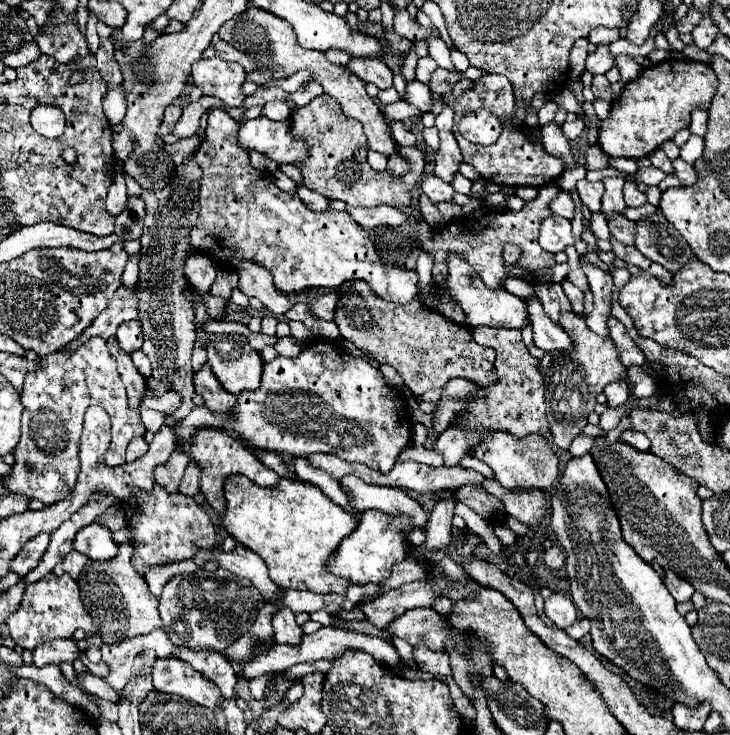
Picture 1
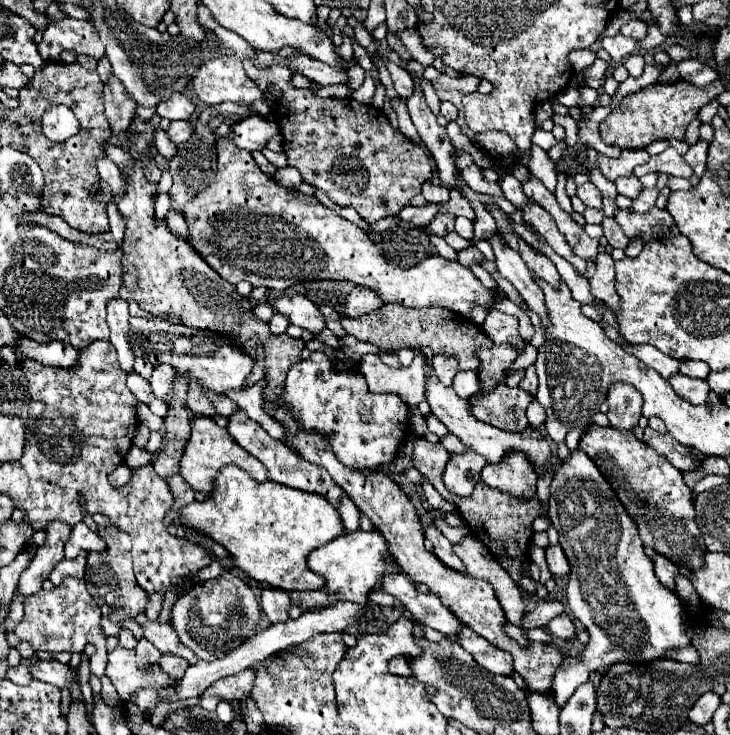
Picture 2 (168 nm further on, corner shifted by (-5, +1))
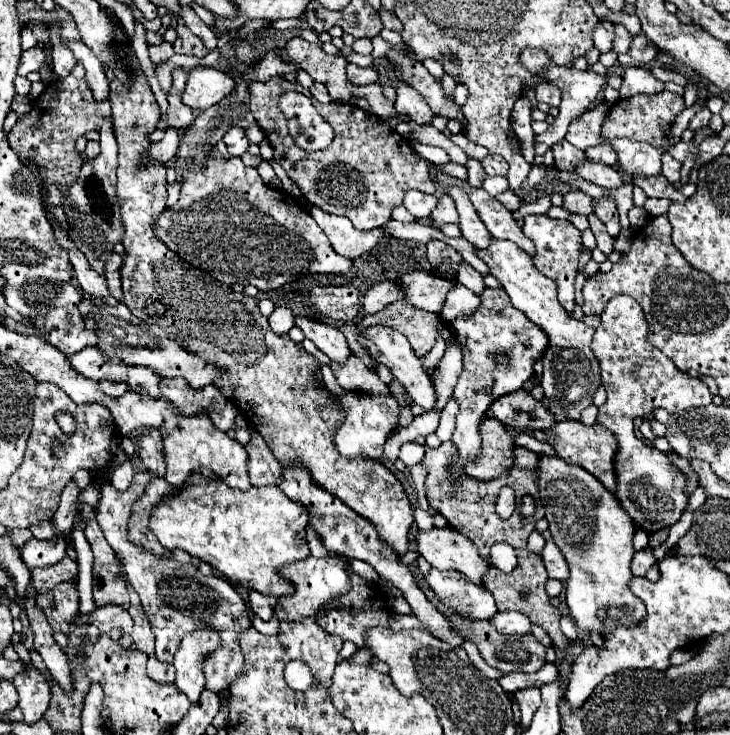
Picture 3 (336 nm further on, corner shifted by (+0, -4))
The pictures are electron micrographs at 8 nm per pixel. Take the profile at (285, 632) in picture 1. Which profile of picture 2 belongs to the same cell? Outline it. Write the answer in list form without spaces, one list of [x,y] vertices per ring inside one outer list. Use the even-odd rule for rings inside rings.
[[[283,589],[263,591],[259,605],[271,623],[285,623],[289,619],[291,599],[289,599],[289,593]]]

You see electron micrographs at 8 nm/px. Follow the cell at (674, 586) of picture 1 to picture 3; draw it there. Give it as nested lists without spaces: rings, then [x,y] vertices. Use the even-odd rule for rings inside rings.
[[[648,546],[648,548],[640,550],[640,552],[634,552],[632,564],[630,564],[630,568],[632,568],[632,574],[634,574],[634,576],[644,576],[644,574],[648,572],[648,568],[656,562],[656,558],[654,558],[654,554],[652,554],[650,550],[652,550],[652,548]]]

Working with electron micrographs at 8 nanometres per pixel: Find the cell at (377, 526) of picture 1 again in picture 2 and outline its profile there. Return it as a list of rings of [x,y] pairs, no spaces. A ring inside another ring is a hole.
[[[357,529],[357,531],[347,533],[339,539],[333,539],[331,543],[315,549],[309,555],[307,563],[309,563],[311,571],[323,575],[327,579],[327,583],[319,591],[289,593],[291,601],[301,605],[303,611],[313,611],[315,607],[323,609],[323,607],[333,605],[337,601],[337,599],[329,599],[329,595],[333,595],[333,593],[339,593],[341,601],[355,601],[355,603],[363,605],[363,603],[367,603],[367,595],[375,587],[375,583],[379,583],[387,575],[395,575],[401,571],[399,565],[395,563],[393,555],[391,555],[391,551],[389,551],[385,537],[377,529],[373,529],[373,531]]]

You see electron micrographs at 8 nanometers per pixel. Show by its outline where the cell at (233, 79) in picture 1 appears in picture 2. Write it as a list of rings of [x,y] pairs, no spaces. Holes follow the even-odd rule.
[[[231,53],[211,61],[205,61],[191,81],[197,97],[207,105],[231,103],[253,103],[253,101],[276,101],[279,96],[265,95],[253,79],[247,77],[243,63]]]

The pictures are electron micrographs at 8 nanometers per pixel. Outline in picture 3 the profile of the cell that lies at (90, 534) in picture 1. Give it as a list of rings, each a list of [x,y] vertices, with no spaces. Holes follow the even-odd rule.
[[[58,536],[52,540],[36,540],[30,538],[22,548],[20,548],[20,558],[28,566],[28,570],[34,570],[38,566],[50,566],[56,564],[66,556],[66,544],[70,540],[64,538],[60,540]]]

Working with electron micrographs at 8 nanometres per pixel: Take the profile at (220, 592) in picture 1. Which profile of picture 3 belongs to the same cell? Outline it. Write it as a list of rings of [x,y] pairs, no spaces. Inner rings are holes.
[[[200,628],[200,630],[194,630],[190,636],[186,636],[186,640],[182,640],[174,656],[174,662],[172,662],[176,668],[174,686],[178,688],[178,692],[186,694],[192,704],[198,702],[204,690],[202,660],[216,646],[218,646],[218,632],[214,634],[208,628]]]

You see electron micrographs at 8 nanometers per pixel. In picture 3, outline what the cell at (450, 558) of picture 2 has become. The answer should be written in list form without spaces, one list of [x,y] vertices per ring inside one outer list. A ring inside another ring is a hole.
[[[436,568],[430,570],[426,576],[426,582],[430,590],[436,594],[436,598],[450,608],[452,612],[474,618],[474,620],[488,620],[496,614],[494,596],[484,586],[478,586],[470,582],[460,572],[440,572]]]

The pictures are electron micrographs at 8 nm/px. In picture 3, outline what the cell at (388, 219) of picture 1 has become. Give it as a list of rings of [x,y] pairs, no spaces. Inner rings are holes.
[[[448,194],[440,196],[438,206],[432,210],[432,216],[430,216],[430,218],[432,218],[436,224],[448,224],[448,222],[458,224],[458,212],[456,212],[454,200],[452,200]]]

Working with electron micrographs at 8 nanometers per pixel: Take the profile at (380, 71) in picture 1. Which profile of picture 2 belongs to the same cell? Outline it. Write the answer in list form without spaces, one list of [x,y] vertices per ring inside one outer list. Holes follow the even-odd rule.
[[[389,63],[387,69],[389,69],[389,75],[393,79],[393,87],[395,87],[397,95],[399,97],[411,95],[411,75],[409,75],[409,71],[405,71],[403,67],[399,67],[395,63]]]

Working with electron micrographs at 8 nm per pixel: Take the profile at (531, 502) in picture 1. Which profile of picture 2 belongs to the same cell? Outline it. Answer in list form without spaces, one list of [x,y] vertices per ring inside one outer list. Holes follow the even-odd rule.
[[[511,455],[511,459],[497,465],[487,463],[481,477],[491,489],[509,493],[517,499],[533,499],[537,493],[537,471],[527,463],[525,455]]]

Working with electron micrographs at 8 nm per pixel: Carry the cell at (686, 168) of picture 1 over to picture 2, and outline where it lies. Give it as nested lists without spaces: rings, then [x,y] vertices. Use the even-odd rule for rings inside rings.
[[[697,141],[693,147],[689,147],[689,151],[683,155],[685,163],[693,169],[693,173],[697,177],[703,177],[705,173],[705,161],[707,161],[707,143],[705,141]]]

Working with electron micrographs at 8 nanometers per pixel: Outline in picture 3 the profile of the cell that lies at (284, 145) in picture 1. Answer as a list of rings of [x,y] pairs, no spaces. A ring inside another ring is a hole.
[[[232,126],[232,128],[224,134],[222,142],[226,144],[226,148],[228,148],[228,152],[230,152],[232,156],[242,156],[242,154],[248,150],[248,144],[250,144],[250,142],[246,140],[246,136],[244,136],[244,130],[238,128],[238,126]]]

